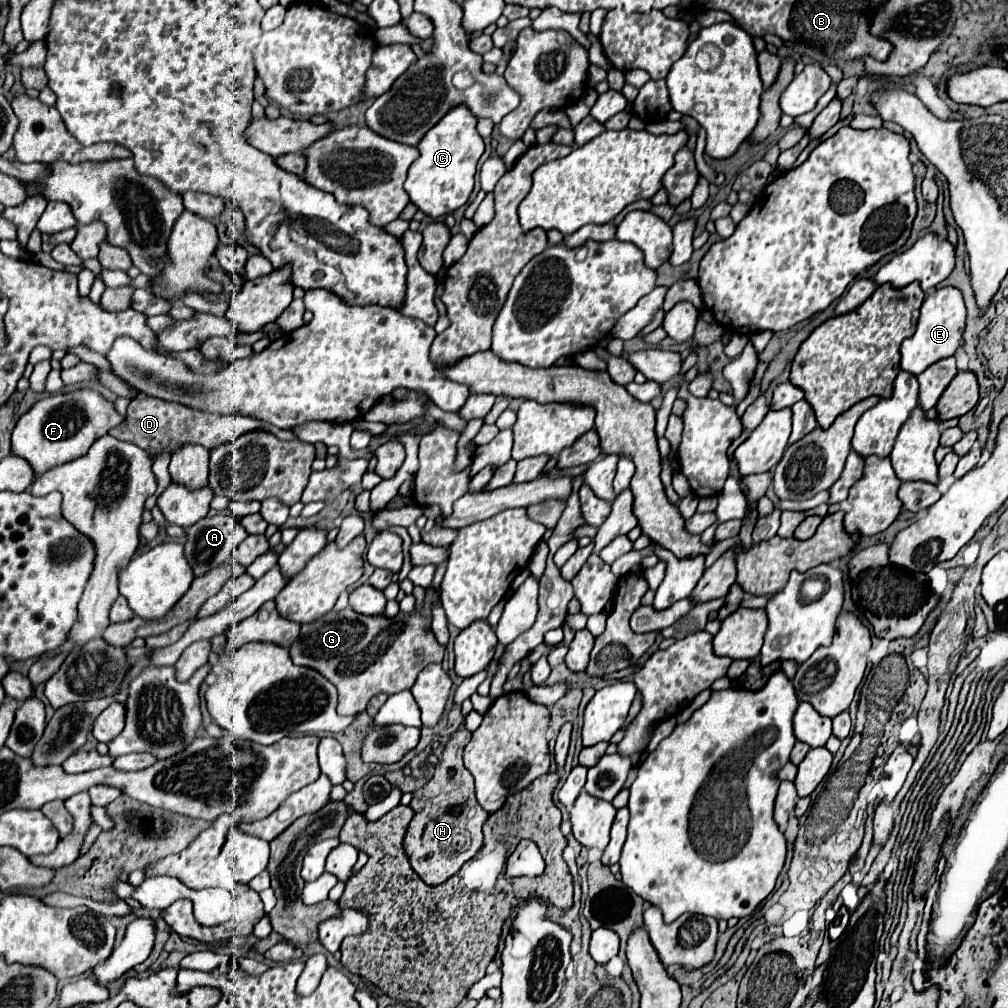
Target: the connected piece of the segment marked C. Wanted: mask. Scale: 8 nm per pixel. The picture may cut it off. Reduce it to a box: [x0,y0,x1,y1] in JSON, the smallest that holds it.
[405,107,483,217]

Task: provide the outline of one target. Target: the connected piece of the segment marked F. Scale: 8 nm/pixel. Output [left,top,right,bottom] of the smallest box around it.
[11,389,123,475]

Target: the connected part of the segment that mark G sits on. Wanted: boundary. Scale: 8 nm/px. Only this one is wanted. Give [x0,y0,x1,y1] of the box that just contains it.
[289,587,445,715]

